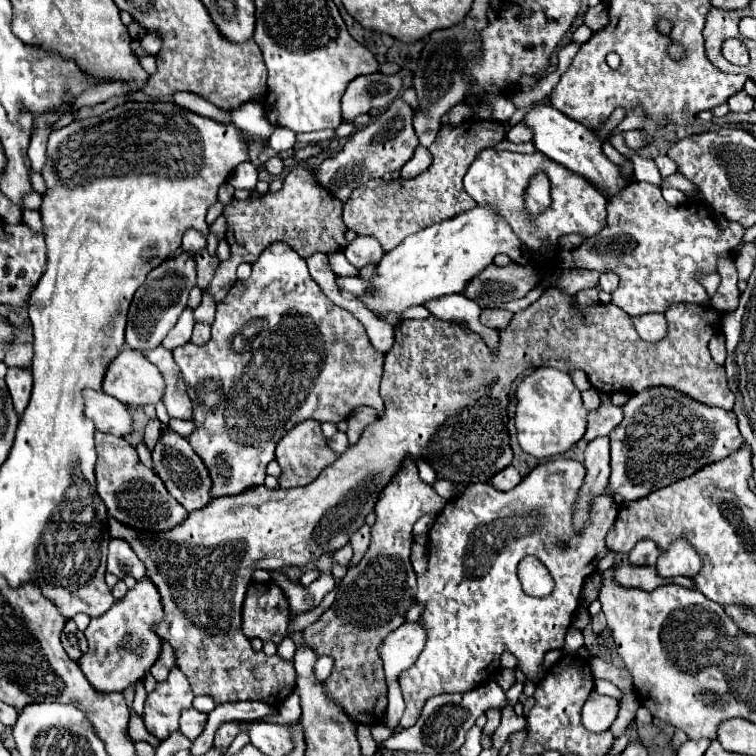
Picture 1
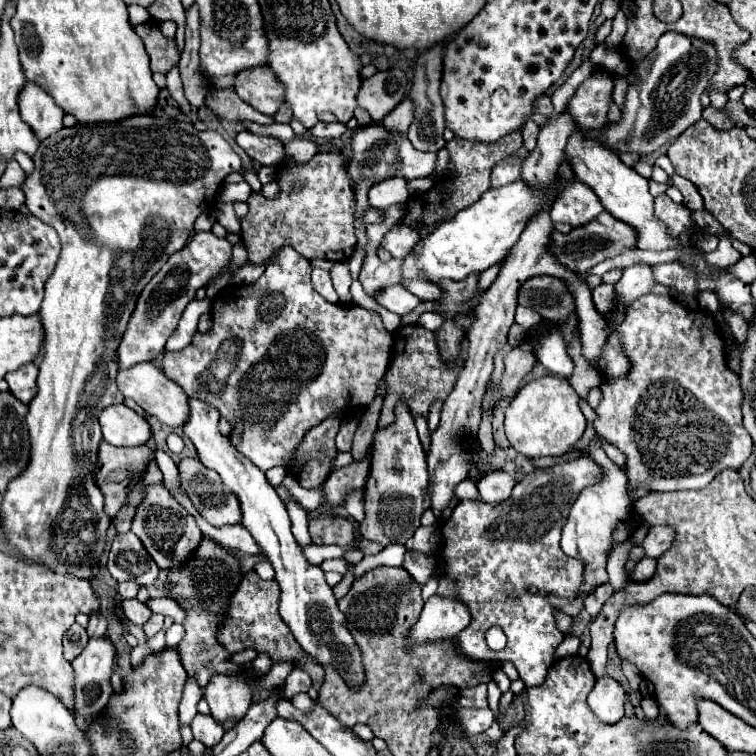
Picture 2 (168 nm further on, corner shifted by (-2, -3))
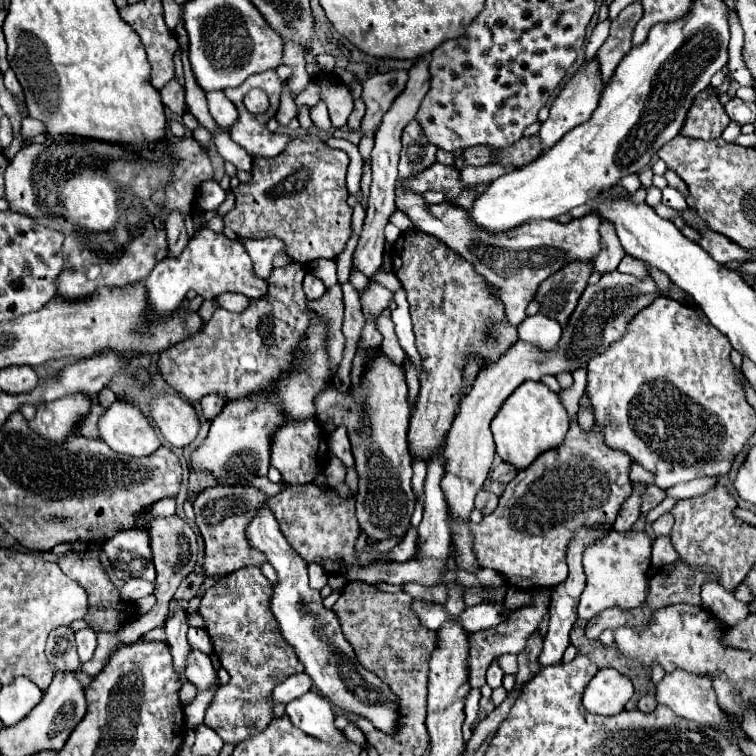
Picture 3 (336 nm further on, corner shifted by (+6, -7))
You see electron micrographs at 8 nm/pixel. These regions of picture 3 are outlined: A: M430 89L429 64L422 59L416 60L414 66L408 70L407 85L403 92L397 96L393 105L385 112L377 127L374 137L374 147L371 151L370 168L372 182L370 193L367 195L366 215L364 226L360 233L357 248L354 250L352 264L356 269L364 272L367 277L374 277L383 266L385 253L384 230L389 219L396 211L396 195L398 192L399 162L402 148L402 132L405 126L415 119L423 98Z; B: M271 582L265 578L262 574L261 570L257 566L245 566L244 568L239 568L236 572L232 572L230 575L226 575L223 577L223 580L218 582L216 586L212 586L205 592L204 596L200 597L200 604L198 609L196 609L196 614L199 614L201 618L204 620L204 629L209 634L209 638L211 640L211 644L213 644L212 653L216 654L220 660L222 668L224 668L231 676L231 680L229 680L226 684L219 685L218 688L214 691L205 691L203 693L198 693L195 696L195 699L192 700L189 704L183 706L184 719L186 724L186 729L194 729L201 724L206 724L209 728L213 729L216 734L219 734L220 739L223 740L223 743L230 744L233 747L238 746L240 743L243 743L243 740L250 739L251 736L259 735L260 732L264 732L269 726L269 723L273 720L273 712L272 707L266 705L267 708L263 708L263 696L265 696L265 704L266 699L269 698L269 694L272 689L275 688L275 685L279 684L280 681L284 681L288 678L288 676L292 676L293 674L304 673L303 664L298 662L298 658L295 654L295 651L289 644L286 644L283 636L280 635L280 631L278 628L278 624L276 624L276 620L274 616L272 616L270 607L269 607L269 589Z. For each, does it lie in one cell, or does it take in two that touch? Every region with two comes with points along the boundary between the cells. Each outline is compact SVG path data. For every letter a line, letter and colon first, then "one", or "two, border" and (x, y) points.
A: one
B: two, border (215, 690), (206, 708), (203, 719), (204, 723)

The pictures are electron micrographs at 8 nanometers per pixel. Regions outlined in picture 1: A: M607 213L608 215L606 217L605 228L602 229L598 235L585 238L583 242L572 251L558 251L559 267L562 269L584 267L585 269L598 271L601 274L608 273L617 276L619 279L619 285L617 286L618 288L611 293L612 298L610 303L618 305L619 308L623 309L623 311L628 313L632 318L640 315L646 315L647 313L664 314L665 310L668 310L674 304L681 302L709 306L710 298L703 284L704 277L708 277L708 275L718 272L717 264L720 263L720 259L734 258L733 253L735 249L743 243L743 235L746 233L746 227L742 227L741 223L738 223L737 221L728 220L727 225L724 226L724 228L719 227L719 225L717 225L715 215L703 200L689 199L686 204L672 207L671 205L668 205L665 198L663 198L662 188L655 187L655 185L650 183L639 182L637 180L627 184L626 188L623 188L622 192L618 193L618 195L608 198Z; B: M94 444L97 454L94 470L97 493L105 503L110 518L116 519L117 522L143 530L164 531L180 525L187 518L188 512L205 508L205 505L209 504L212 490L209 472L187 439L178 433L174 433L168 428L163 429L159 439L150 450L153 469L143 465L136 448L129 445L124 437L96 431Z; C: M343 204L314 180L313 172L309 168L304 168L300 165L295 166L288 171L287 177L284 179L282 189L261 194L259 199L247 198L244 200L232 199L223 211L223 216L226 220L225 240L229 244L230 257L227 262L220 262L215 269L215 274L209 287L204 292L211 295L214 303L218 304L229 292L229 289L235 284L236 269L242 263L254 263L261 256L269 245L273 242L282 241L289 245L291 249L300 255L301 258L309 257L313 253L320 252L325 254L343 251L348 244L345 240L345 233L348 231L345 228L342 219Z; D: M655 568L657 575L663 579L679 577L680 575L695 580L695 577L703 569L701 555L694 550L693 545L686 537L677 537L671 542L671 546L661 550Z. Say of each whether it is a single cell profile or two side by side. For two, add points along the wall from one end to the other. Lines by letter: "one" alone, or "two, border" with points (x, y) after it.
A: one
B: two, border (153, 469), (166, 490), (188, 511)
C: one
D: one

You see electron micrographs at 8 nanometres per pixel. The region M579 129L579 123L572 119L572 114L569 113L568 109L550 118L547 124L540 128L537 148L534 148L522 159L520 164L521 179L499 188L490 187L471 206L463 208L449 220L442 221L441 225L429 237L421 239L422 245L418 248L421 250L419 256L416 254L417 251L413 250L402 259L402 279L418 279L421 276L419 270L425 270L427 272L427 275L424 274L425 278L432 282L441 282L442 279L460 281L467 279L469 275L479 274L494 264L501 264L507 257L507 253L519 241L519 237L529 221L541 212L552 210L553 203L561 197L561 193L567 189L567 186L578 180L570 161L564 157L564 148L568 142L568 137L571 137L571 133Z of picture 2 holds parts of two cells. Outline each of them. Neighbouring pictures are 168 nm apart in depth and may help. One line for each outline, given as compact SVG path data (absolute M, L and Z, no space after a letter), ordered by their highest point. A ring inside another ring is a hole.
M568 109L550 118L540 128L537 148L522 159L521 179L529 186L546 187L553 183L564 158L564 148L571 133L580 129Z
M566 157L563 158L556 174L553 183L546 187L529 186L523 179L499 188L490 187L479 200L476 200L471 206L463 208L449 220L442 221L441 225L429 237L421 239L422 245L418 248L418 250L421 250L421 254L417 256L417 251L413 250L402 259L402 279L418 279L421 276L419 270L425 270L427 272L427 275L424 274L425 278L432 282L441 282L442 279L460 281L467 279L469 275L479 274L494 264L501 264L504 258L507 257L507 253L519 241L519 237L529 221L541 212L552 210L553 203L561 197L561 193L567 189L567 186L578 180L570 161Z

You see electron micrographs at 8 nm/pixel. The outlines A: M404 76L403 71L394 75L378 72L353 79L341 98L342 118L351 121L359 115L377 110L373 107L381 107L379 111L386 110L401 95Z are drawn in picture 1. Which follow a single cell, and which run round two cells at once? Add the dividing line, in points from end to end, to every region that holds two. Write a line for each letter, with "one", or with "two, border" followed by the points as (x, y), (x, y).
A: one

